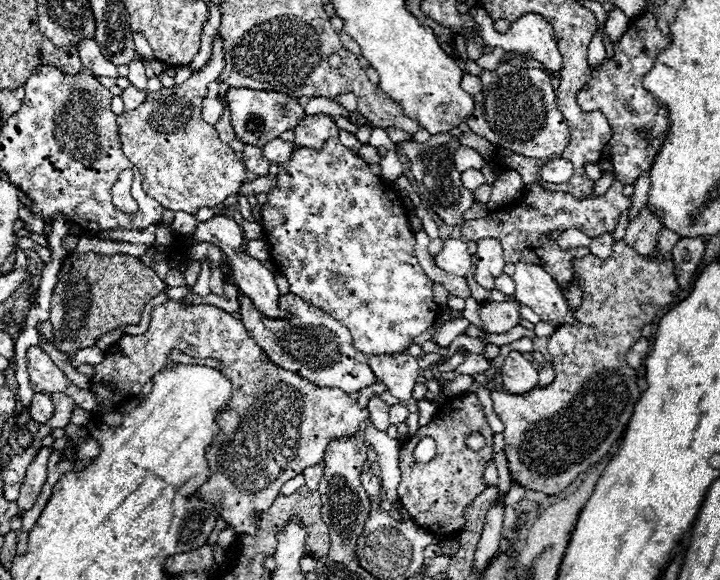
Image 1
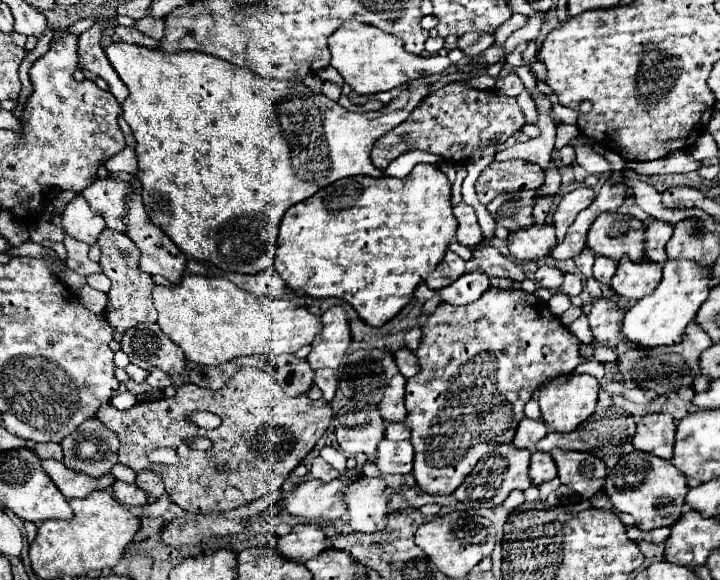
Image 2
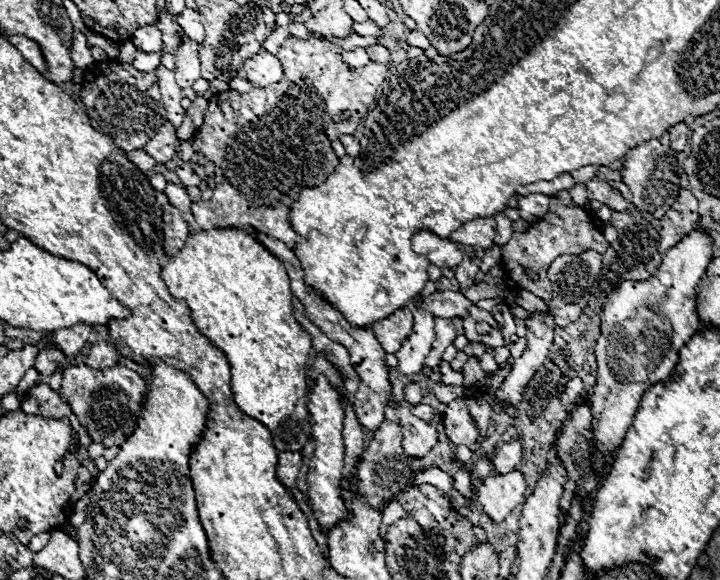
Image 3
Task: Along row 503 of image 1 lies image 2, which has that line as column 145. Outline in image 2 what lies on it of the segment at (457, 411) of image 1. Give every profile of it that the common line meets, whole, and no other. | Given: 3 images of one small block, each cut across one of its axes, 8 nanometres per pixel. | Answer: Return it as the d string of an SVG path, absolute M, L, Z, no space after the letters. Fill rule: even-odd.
M246 366L220 390L184 384L178 386L174 398L138 402L130 410L118 410L112 404L104 404L98 408L96 418L118 436L120 464L132 468L136 474L144 470L158 474L174 504L188 512L208 514L214 510L234 510L280 490L284 478L326 432L332 408L328 402L314 402L308 396L288 398L268 372ZM196 410L220 416L222 424L216 430L204 430L192 424L190 414ZM196 436L212 440L212 448L190 448L188 442ZM156 448L174 448L180 456L180 464L152 464L148 454ZM220 466L228 466L230 470L220 472Z

